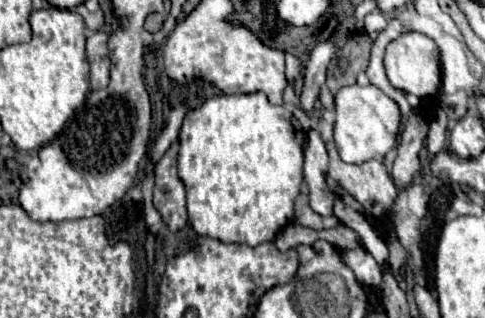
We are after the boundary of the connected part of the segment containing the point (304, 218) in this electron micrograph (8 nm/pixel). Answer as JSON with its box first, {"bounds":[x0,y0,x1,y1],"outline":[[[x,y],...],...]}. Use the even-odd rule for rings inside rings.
{"bounds":[295,192,337,230],"outline":[[[301,192],[297,198],[295,198],[295,220],[305,226],[305,228],[313,228],[313,230],[321,230],[327,228],[333,228],[336,226],[334,221],[337,220],[335,216],[323,217],[317,216],[311,206],[309,206],[309,198],[307,198],[307,192]]]}

